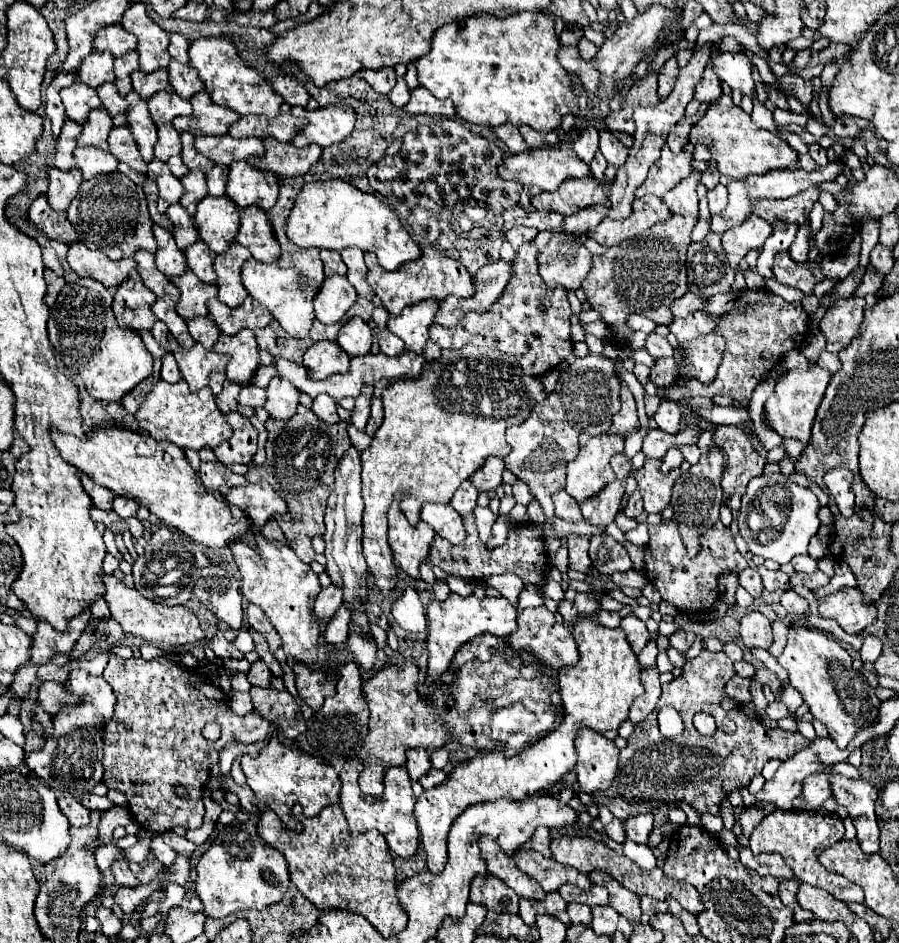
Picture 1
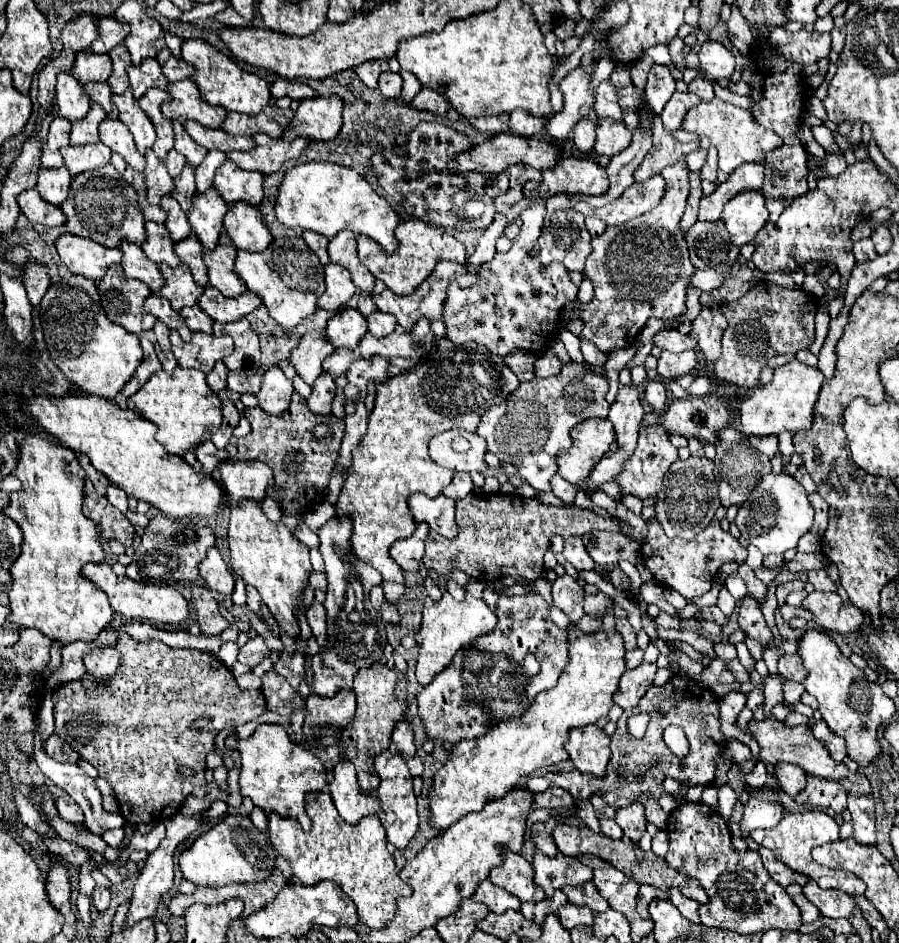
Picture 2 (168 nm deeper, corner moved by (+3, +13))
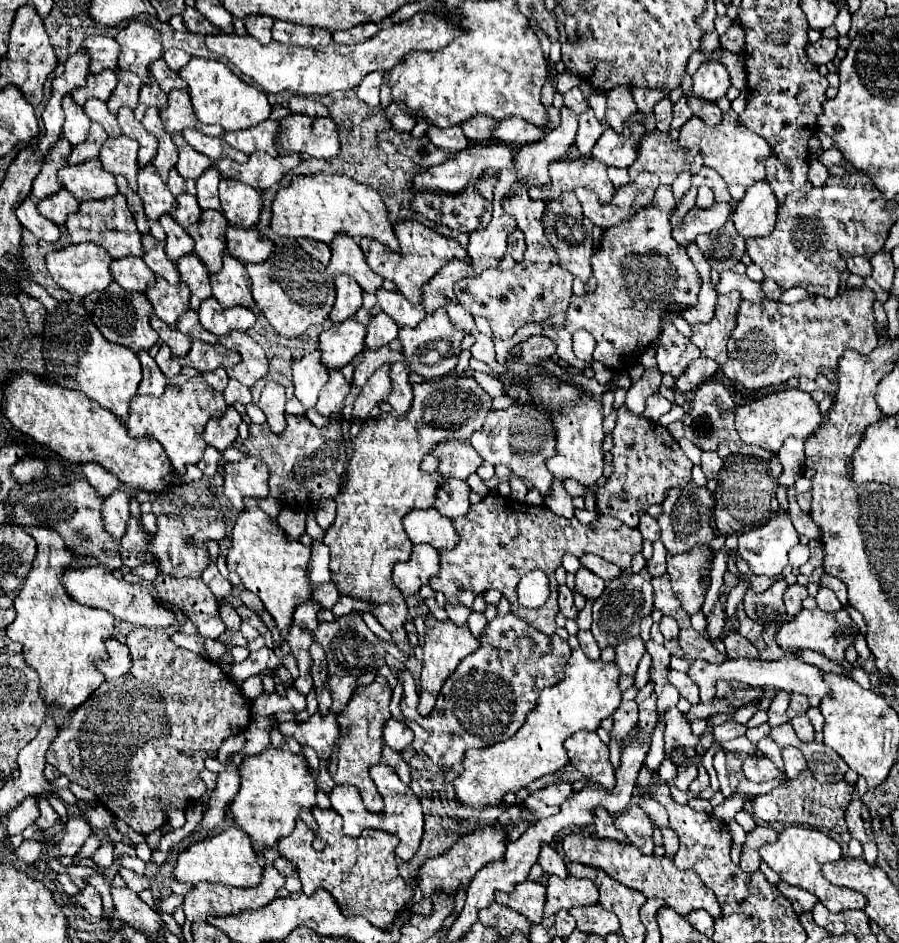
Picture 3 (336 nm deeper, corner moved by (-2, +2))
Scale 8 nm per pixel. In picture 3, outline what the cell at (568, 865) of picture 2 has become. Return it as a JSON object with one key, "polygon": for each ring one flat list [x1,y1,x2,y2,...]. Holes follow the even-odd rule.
{"polygon":[[549,876,547,882,547,902,545,902,545,918,555,916,559,910,571,910,575,906,591,906,597,904,599,890,597,886,583,878,575,880,567,876,565,880]]}

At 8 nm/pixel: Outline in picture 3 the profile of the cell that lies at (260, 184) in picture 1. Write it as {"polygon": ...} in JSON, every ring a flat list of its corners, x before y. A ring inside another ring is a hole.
{"polygon":[[221,180,219,200,221,200,221,212,231,226,251,228,259,220,263,200,255,188,235,180]]}

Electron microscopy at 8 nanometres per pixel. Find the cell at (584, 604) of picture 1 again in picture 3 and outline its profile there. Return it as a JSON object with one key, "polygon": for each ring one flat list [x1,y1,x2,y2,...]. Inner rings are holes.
{"polygon":[[631,570,621,572,621,576,625,576,625,586,623,584,605,584,603,596,599,596,599,600,593,602,593,626,591,626,591,634,595,636,599,648,607,648,607,646,617,646,629,638,639,636,639,624,645,616,651,614,653,610,653,588,651,588,651,580,653,576,643,570,639,572,639,608,635,606,635,598,633,592,635,588,629,584,629,574,635,574]]}

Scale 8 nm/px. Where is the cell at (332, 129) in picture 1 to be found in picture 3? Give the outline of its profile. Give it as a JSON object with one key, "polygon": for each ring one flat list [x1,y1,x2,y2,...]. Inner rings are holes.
{"polygon":[[289,114,279,126,277,146,285,152,305,154,317,160,329,160,339,154,339,134,331,118]]}

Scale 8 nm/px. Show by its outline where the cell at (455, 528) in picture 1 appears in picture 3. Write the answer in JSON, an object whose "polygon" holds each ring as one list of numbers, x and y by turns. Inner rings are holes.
{"polygon":[[411,510,403,518,405,532,413,544,431,544,435,550,455,548,459,542,453,522,429,510]]}

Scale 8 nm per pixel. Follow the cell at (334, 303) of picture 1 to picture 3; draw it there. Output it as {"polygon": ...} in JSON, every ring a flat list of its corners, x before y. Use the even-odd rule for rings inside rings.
{"polygon":[[337,276,335,288,337,288,337,300,335,300,335,306,329,314,329,318,333,324,339,324,339,322,355,316,355,312,361,308,363,290,351,276]]}

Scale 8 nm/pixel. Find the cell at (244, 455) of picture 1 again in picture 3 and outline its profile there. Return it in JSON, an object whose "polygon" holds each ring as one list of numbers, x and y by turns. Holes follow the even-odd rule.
{"polygon":[[229,406,223,414,221,414,221,418,213,418,213,420,209,420,207,424,205,424,205,428,203,428,203,440,209,444,209,446,213,446,213,448,217,448,219,452,223,452,227,446,231,446,233,444,233,440,239,436,237,434,237,426,241,424,241,416,239,416,239,412,233,408,233,406]]}

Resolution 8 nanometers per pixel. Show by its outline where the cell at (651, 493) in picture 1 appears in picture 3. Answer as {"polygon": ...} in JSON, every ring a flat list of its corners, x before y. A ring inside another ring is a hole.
{"polygon":[[621,406,617,410,617,426,613,430,613,472,607,478,607,484,595,492,595,512,613,516,635,528,641,514,647,512,651,504,665,500,667,490,683,488,691,480,691,460,683,454,679,444,673,440,669,430,659,422,651,422,643,416,635,416]]}

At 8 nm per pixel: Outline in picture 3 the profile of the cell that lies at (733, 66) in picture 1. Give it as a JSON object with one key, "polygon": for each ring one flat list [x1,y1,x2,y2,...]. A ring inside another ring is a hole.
{"polygon":[[707,60,693,74,693,92,691,96,703,98,707,102,715,102,727,94,731,82,727,68,717,60]]}

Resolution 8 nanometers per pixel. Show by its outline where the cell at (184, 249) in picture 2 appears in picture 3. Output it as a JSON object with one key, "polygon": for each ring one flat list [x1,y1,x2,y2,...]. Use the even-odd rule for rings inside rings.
{"polygon":[[187,254,183,258,177,260,177,270,183,282,187,282,187,286,191,288,191,302,189,308,197,310,199,304,211,296,211,286,209,286,209,274,203,268,203,264,199,264,199,258,195,254]]}

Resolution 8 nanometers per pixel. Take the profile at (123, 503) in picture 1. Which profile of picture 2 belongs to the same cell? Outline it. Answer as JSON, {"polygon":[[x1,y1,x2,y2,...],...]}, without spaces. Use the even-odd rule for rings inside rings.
{"polygon":[[110,485,110,489,108,489,108,493,106,493,106,499,116,507,116,509,120,509,122,513,126,513,128,511,128,497,126,497,126,493,122,493,122,489,118,489,116,485]]}

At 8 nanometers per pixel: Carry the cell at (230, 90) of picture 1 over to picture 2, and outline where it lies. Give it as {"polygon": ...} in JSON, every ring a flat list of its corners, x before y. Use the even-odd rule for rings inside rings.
{"polygon":[[186,39,182,45,182,59,190,65,194,65,194,81,204,97,204,101,212,105,222,105,228,111,258,115,268,103,270,103,270,87,264,79,260,79,256,73,240,69,228,55,220,53,216,47,212,47,204,39]]}

